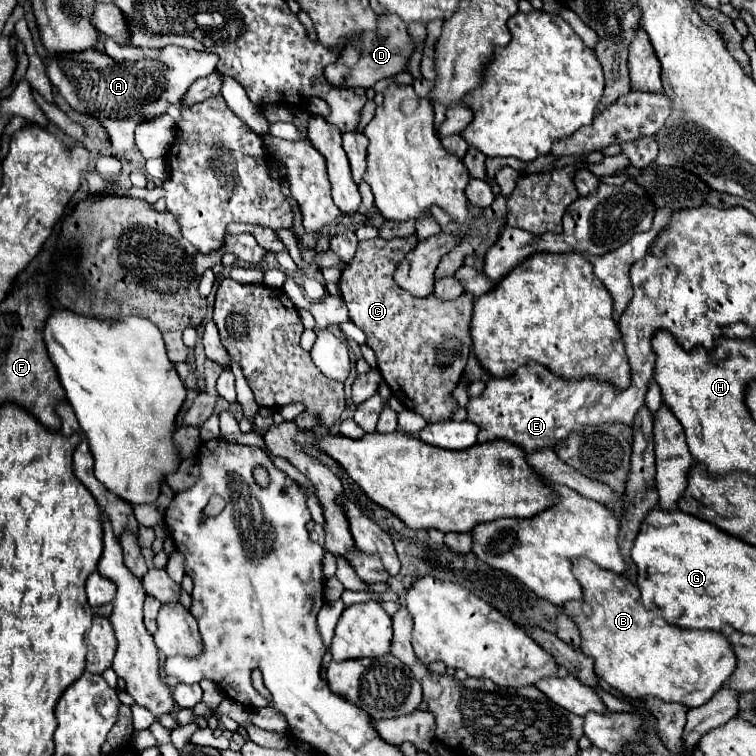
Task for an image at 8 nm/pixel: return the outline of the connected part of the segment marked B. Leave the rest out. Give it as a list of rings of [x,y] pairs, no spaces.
[[[581,558],[575,562],[575,576],[579,578],[579,584],[583,586],[585,598],[583,602],[589,606],[589,614],[585,612],[581,602],[565,602],[567,614],[573,618],[573,622],[581,630],[581,650],[595,660],[595,674],[603,678],[611,688],[627,694],[629,698],[661,698],[665,702],[677,702],[687,708],[703,706],[711,700],[711,696],[721,690],[721,686],[727,682],[727,678],[733,674],[737,666],[737,656],[731,648],[731,642],[721,632],[707,632],[707,630],[683,630],[679,626],[673,626],[665,622],[655,612],[645,610],[641,602],[641,590],[637,582],[603,570],[595,566],[591,560]]]

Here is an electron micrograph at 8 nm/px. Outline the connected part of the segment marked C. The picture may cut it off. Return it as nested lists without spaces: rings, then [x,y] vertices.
[[[415,236],[395,238],[395,240],[375,238],[375,240],[359,242],[353,262],[341,274],[339,288],[349,308],[349,318],[355,326],[359,326],[367,334],[367,346],[375,350],[379,372],[389,384],[393,396],[397,396],[407,410],[421,414],[427,422],[443,422],[443,420],[451,420],[453,414],[457,412],[457,400],[453,398],[453,390],[457,388],[469,358],[469,348],[471,348],[469,324],[471,324],[473,296],[461,294],[455,302],[439,302],[433,294],[427,298],[415,298],[405,290],[399,290],[391,274],[397,262],[403,260],[403,256],[415,244],[417,244]]]

